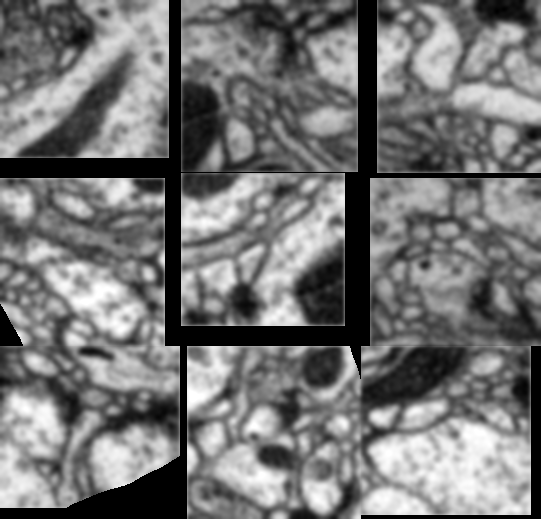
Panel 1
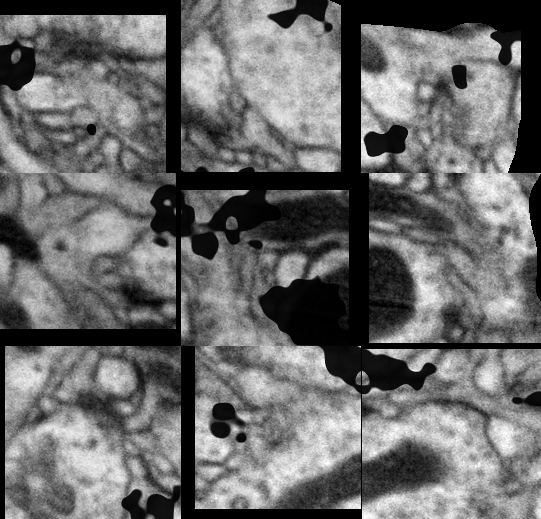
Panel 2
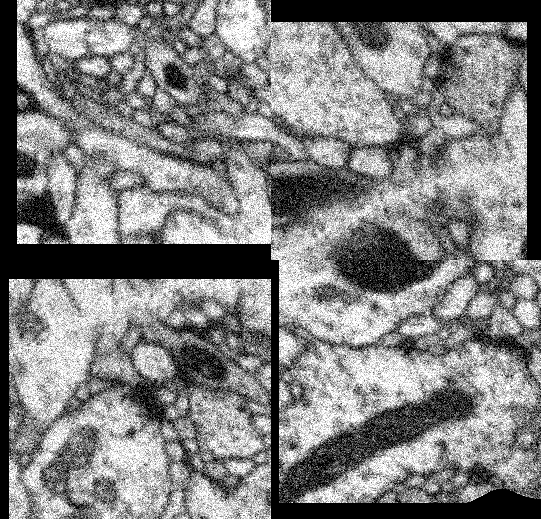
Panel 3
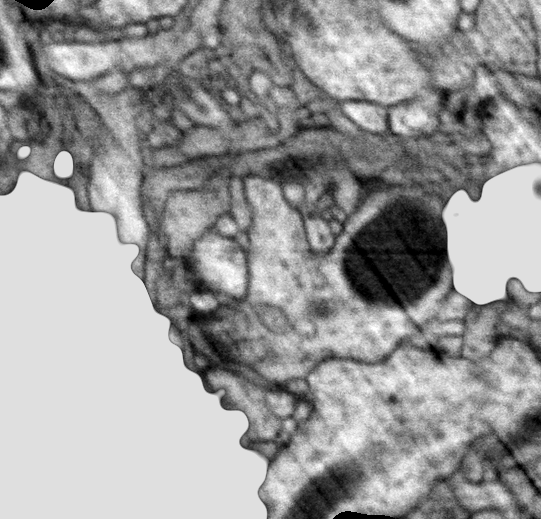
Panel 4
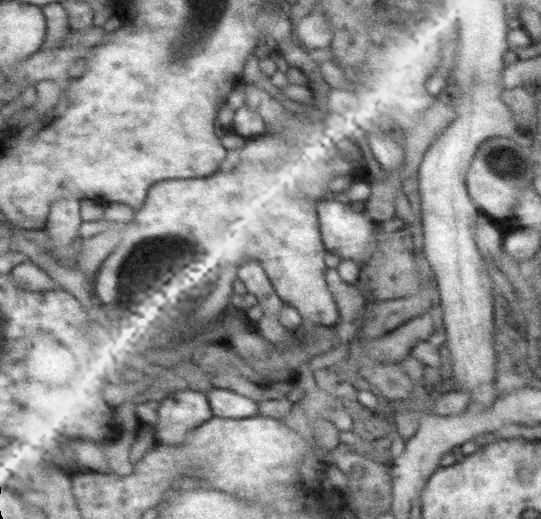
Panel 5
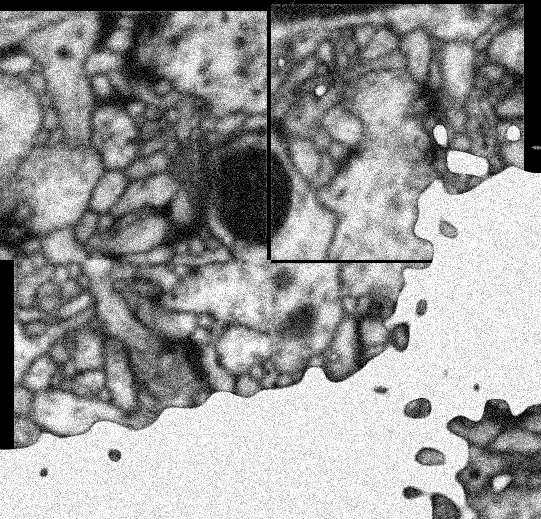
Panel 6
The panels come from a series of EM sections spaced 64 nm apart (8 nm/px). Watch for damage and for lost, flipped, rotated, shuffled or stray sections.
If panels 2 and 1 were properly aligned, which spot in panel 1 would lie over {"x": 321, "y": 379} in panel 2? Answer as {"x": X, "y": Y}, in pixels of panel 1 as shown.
{"x": 340, "y": 181}

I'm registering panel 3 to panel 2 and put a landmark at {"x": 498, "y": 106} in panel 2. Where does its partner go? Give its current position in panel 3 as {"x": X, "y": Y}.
{"x": 505, "y": 79}

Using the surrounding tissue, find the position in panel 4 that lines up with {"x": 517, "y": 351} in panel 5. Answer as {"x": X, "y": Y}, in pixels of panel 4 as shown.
{"x": 75, "y": 116}

